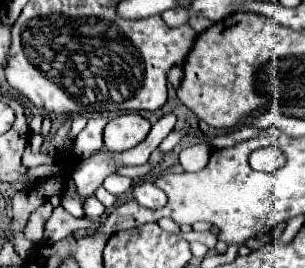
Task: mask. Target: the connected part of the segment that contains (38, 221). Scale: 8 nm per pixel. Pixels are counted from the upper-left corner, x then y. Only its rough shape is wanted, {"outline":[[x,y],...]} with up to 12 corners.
{"outline":[[51,202],[31,212],[25,236],[39,244],[43,240],[45,222],[53,212]]}

